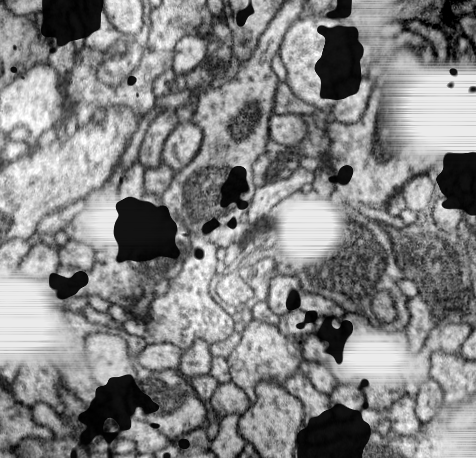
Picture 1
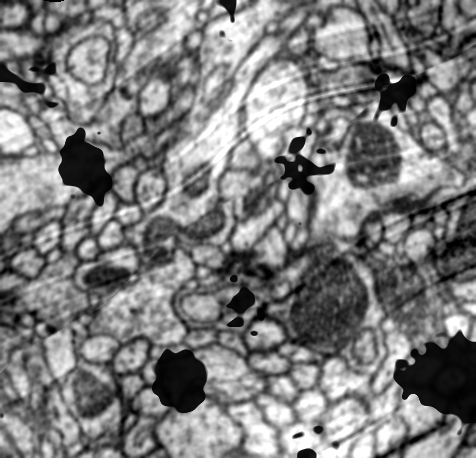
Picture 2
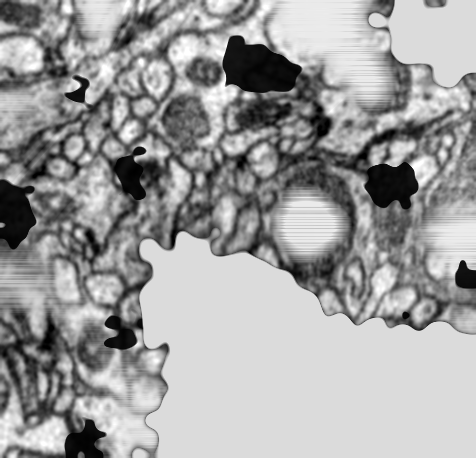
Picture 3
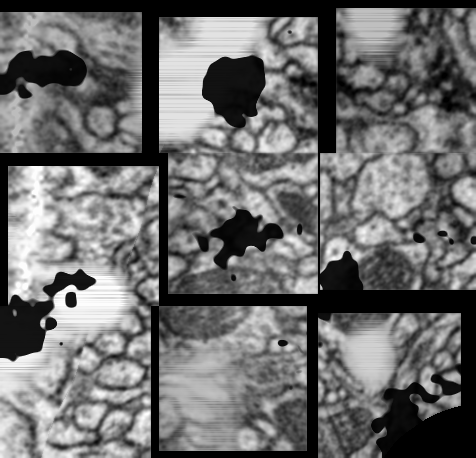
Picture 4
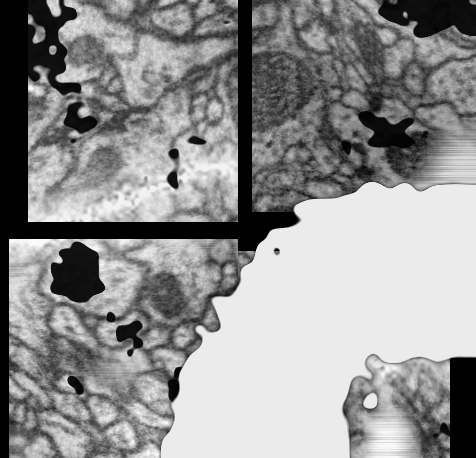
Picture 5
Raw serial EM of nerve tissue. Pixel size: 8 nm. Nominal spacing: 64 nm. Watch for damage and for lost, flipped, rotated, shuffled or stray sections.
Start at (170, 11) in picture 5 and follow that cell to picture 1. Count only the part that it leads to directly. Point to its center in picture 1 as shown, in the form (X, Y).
(38, 382)

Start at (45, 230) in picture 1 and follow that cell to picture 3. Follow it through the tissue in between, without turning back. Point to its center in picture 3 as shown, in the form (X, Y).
(51, 136)

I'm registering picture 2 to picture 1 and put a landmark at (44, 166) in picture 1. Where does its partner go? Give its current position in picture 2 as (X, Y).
(23, 172)

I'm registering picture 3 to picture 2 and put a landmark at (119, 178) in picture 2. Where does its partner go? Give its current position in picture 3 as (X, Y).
(122, 80)

